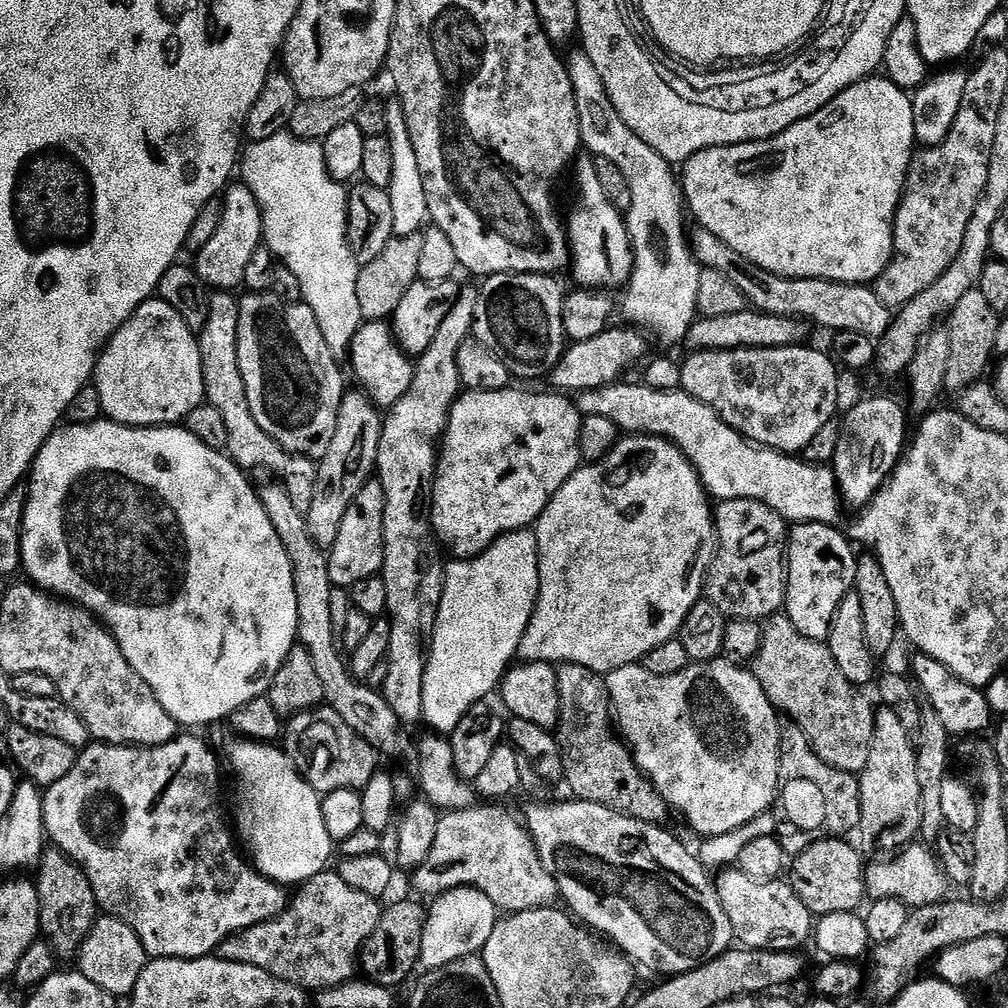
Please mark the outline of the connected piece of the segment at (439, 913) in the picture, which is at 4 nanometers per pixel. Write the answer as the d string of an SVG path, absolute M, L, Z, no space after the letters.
M451 888L435 897L431 904L432 909L426 912L420 951L420 964L425 969L441 968L458 958L477 955L490 934L494 934L498 909L486 898L483 888Z

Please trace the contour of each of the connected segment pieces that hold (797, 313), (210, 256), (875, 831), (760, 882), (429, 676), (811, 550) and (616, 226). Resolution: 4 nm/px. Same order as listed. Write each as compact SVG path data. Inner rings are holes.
M696 226L691 229L690 243L692 257L700 263L701 268L719 270L738 290L742 290L745 301L755 311L779 316L793 316L809 325L817 324L820 328L833 328L833 333L857 332L863 336L879 338L886 334L892 324L893 309L887 308L878 298L875 287L866 284L843 284L833 280L815 280L814 278L786 278L770 270L762 270L750 258L742 258L738 250L730 250L718 234Z
M236 182L223 193L224 213L214 238L206 242L202 251L195 253L196 273L204 279L205 285L212 290L236 290L246 278L246 265L254 255L254 250L262 246L264 238L264 213L260 211L254 194L242 182Z
M881 707L876 712L874 734L868 747L868 761L863 772L859 773L860 797L862 810L860 811L860 827L858 829L859 843L865 849L869 848L876 854L896 854L908 847L920 836L922 814L922 786L918 786L918 766L916 765L916 750L913 737L902 726L894 710Z
M729 866L715 877L716 893L730 918L732 935L745 948L765 948L771 952L794 952L813 939L812 911L798 898L787 879L757 878L751 872Z
M521 530L518 532L507 532L505 536L499 536L490 547L484 552L471 558L456 558L451 561L444 570L442 581L442 591L440 597L440 609L436 615L436 629L432 639L432 651L428 657L426 666L426 678L422 686L422 702L424 703L423 723L429 724L431 731L436 734L450 734L462 722L462 718L475 704L487 701L488 695L495 693L499 689L504 673L508 671L510 665L517 659L516 651L522 642L522 634L526 634L526 626L530 626L530 618L536 609L536 599L540 589L540 571L538 570L538 542L535 531Z
M797 524L788 533L788 550L786 553L786 579L788 589L784 595L784 608L794 622L797 632L801 632L806 638L827 641L832 629L832 619L848 592L853 591L856 581L856 571L858 565L858 552L853 541L848 540L840 533L839 527L831 524Z
M592 158L575 161L576 205L566 216L568 242L570 245L570 273L581 288L597 290L623 289L632 279L632 240L628 237L625 217L606 198L602 182L598 180L596 161Z

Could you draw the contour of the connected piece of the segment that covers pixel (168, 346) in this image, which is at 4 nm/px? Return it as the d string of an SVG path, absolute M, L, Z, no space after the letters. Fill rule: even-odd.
M164 298L147 300L147 302L113 334L112 339L104 345L100 359L96 362L94 386L102 398L102 406L104 407L103 415L107 417L107 419L115 420L117 424L126 424L133 428L155 428L157 426L176 426L181 422L187 421L190 410L194 410L199 404L205 403L206 397L204 395L204 379L202 378L200 341L194 329L184 320L184 315L180 313L179 307Z

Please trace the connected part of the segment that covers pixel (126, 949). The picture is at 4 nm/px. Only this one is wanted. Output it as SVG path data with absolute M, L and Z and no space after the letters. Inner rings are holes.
M104 914L97 918L88 937L82 942L78 953L78 961L80 960L78 970L103 992L117 998L123 996L128 998L131 997L134 986L142 970L148 965L149 959L138 934L134 934L130 926L126 926L126 922L118 918Z

